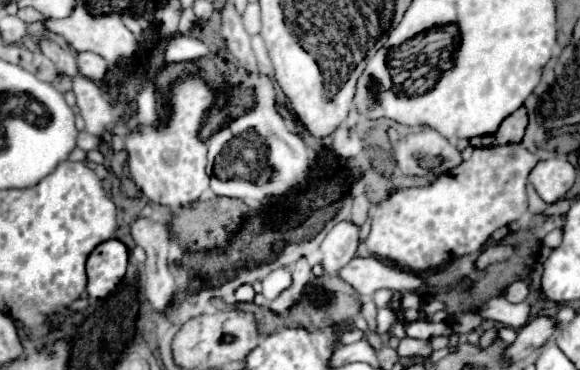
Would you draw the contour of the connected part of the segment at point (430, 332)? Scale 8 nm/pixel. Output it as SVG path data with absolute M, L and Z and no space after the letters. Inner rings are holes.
M422 317L422 319L406 325L406 335L414 337L414 339L432 341L438 335L450 335L450 329L448 329L448 323L432 323Z

